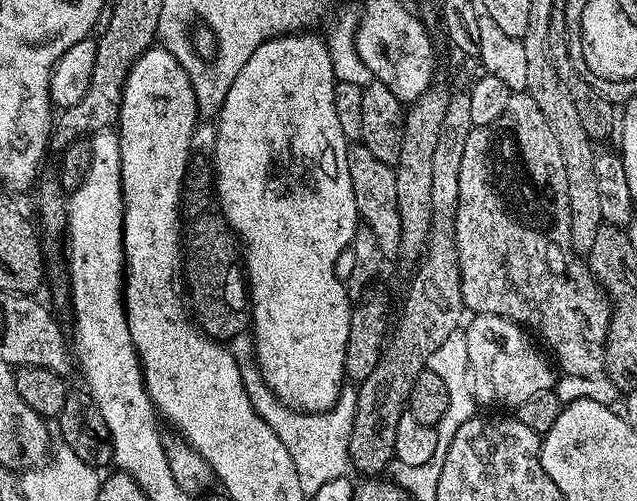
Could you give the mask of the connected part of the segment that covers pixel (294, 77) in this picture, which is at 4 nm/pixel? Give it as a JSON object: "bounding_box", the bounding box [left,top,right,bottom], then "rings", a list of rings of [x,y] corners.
{"bounding_box":[211,32,359,414],"rings":[[[294,32],[292,34],[283,34],[279,38],[272,38],[263,44],[259,44],[259,48],[255,48],[255,52],[251,56],[251,60],[247,60],[247,64],[243,64],[239,76],[235,76],[235,84],[231,84],[231,88],[227,88],[227,96],[221,105],[221,112],[215,119],[217,125],[217,139],[213,142],[213,154],[211,153],[211,161],[213,163],[213,177],[215,179],[215,202],[219,207],[219,213],[226,222],[229,223],[229,229],[237,235],[237,241],[243,247],[243,270],[247,275],[247,289],[249,291],[249,301],[251,303],[251,333],[253,335],[253,352],[257,356],[257,363],[261,369],[261,378],[269,385],[271,392],[275,392],[275,396],[285,406],[291,410],[300,410],[302,414],[324,414],[325,411],[331,409],[337,403],[338,398],[343,393],[341,382],[346,381],[345,377],[345,353],[347,352],[347,336],[349,335],[349,315],[351,313],[351,299],[346,283],[337,279],[337,261],[341,258],[341,253],[350,249],[353,233],[359,228],[359,219],[357,217],[357,205],[355,204],[355,192],[351,188],[351,172],[347,172],[347,152],[349,151],[350,143],[346,142],[343,136],[343,128],[339,128],[339,116],[335,116],[335,88],[333,77],[333,61],[329,55],[329,44],[324,37],[321,38],[317,34],[309,34],[313,32]]]}

